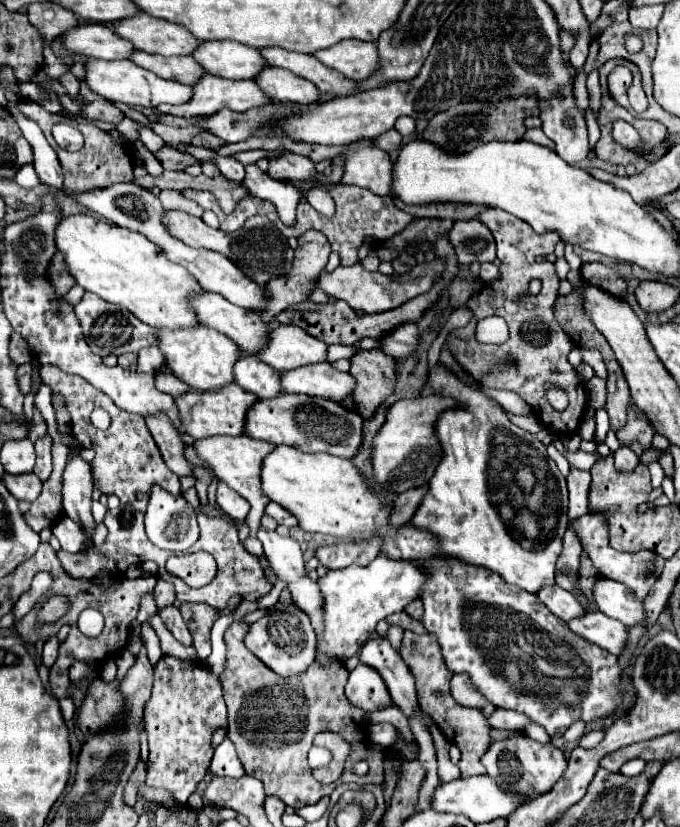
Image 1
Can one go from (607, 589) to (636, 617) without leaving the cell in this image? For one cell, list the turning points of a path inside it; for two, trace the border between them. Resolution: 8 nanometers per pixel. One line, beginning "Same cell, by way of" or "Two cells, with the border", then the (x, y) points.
Same cell, by way of (623, 613)

